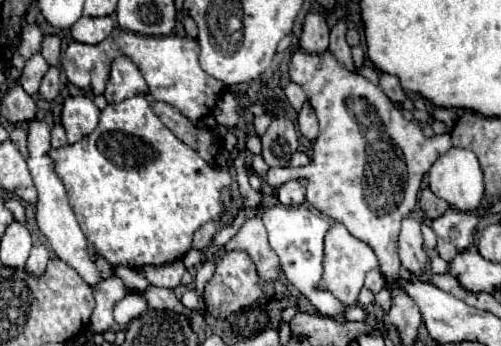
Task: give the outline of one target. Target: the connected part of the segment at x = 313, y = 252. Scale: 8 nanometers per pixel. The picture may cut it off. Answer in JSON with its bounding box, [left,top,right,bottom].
[259,202,345,321]

